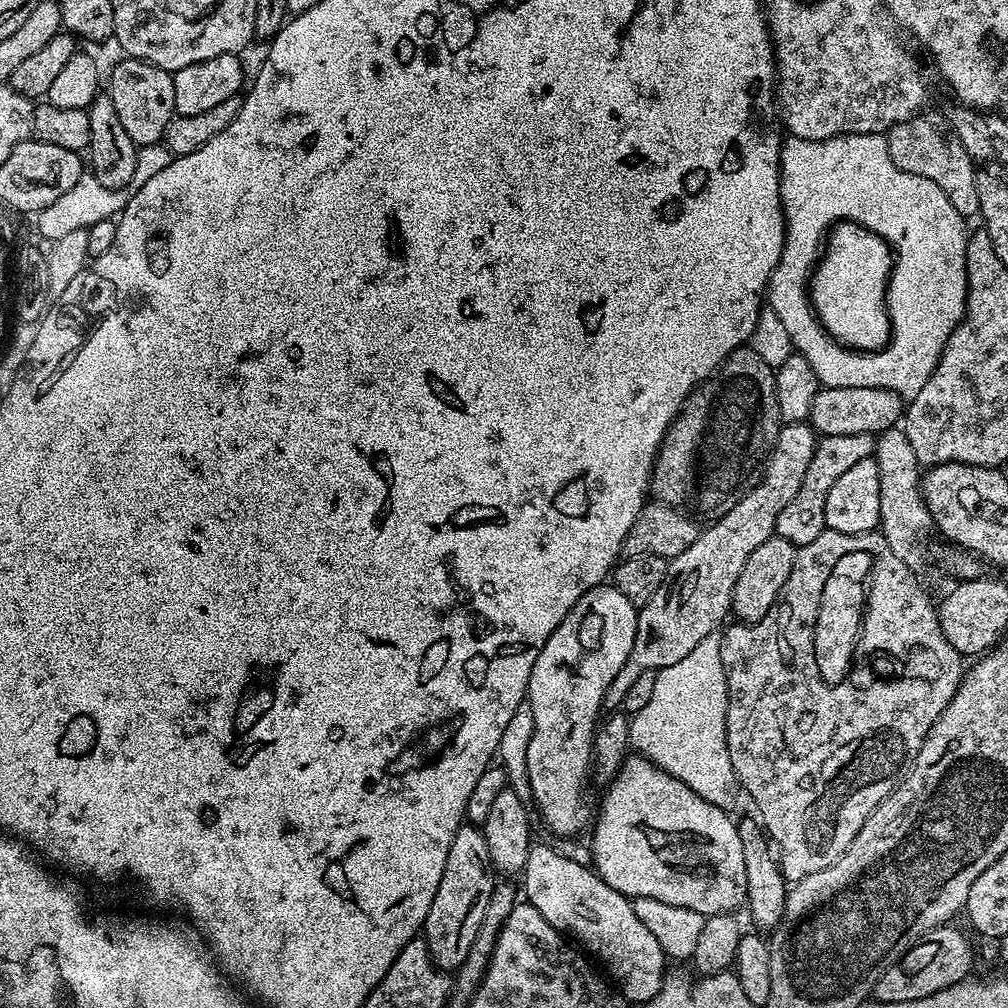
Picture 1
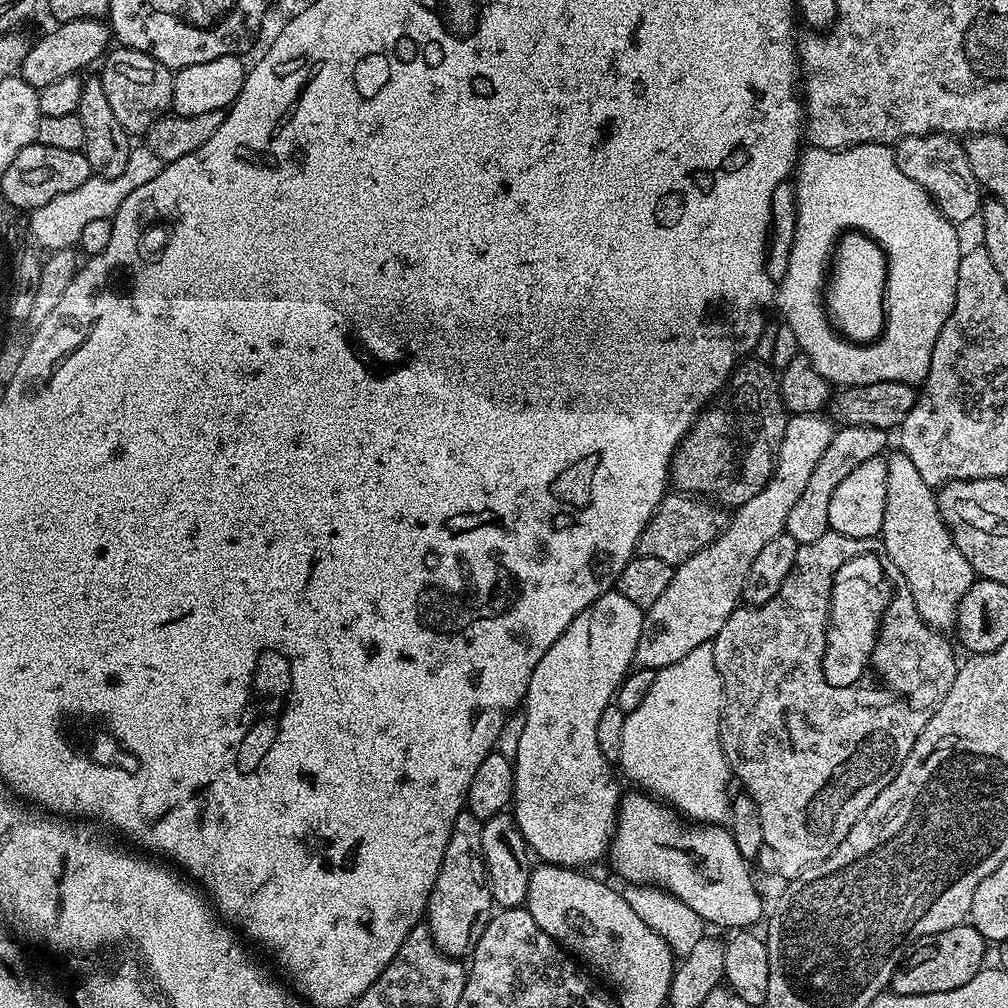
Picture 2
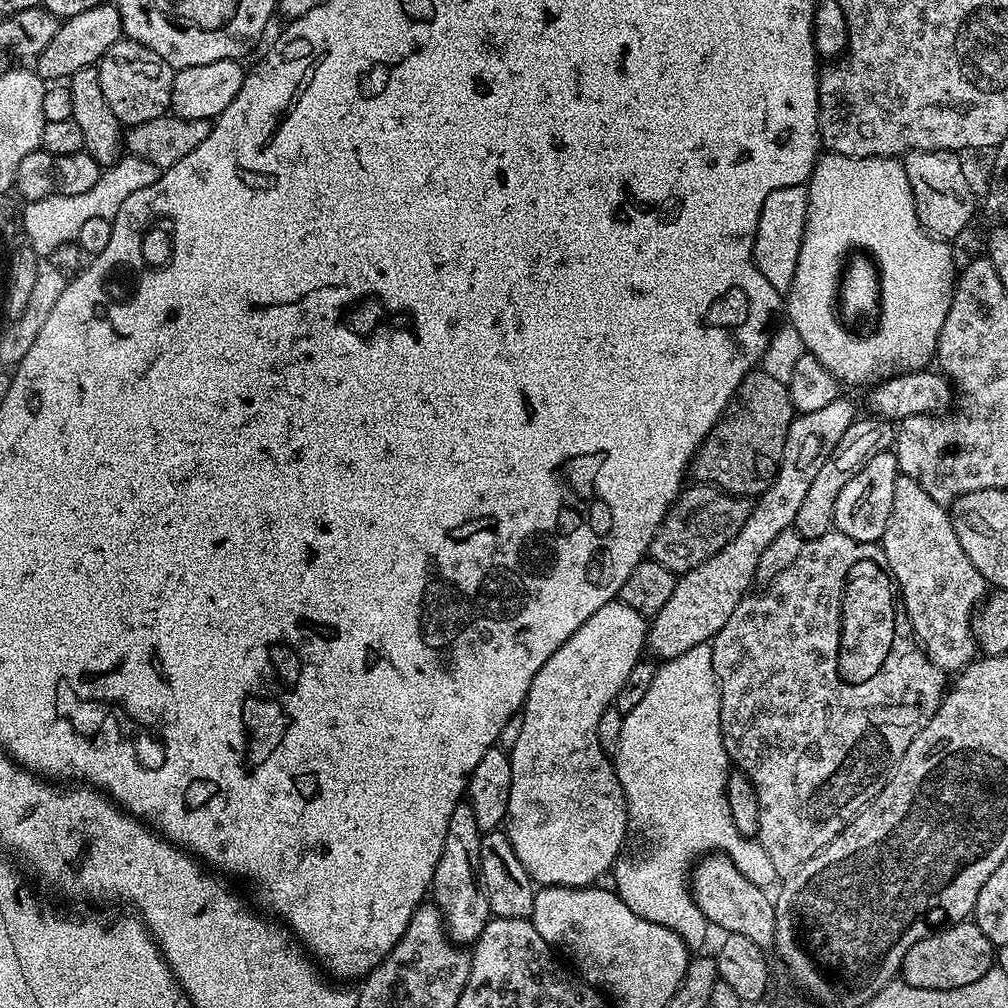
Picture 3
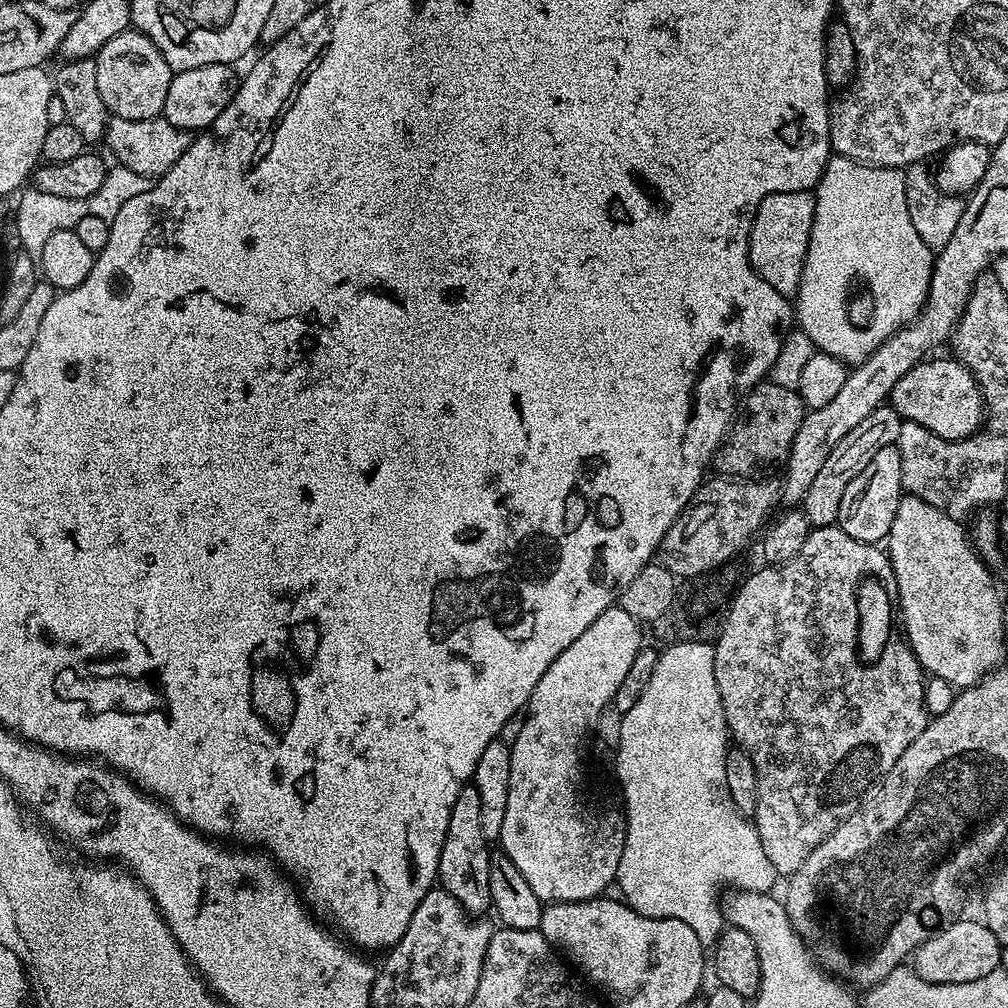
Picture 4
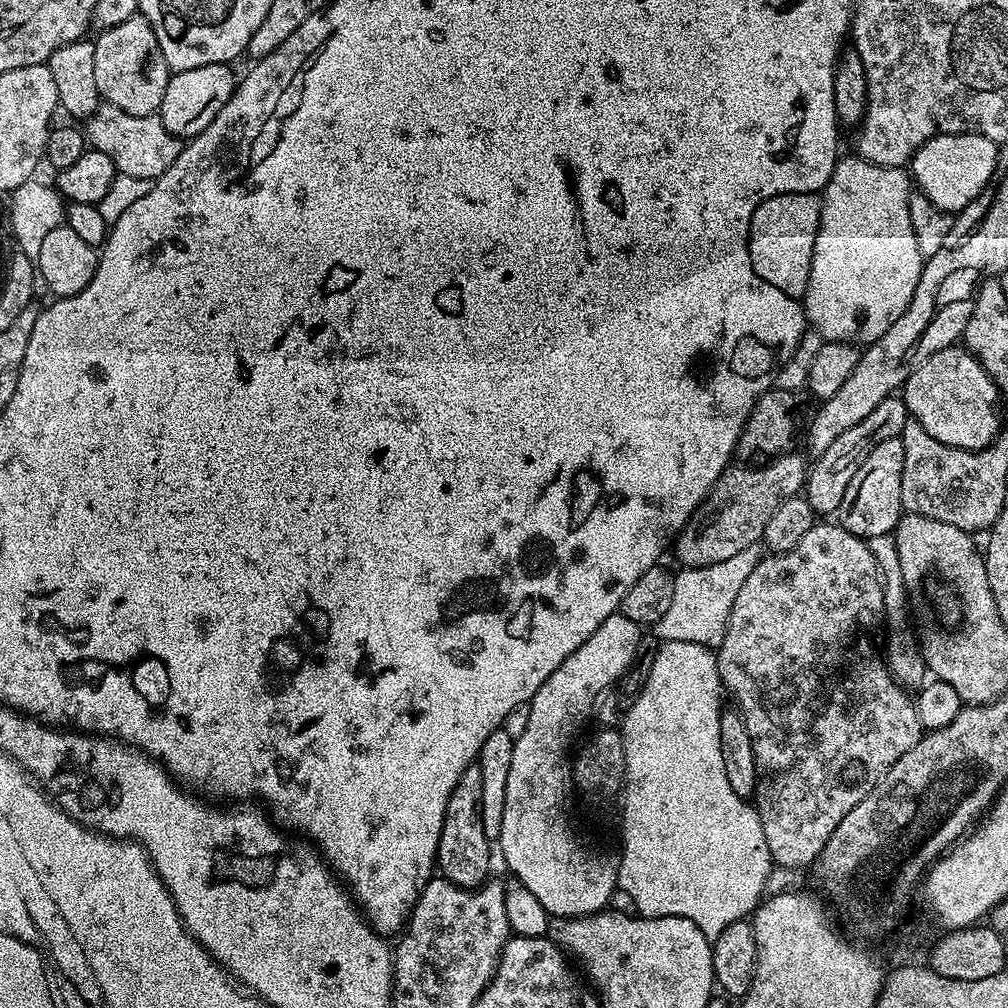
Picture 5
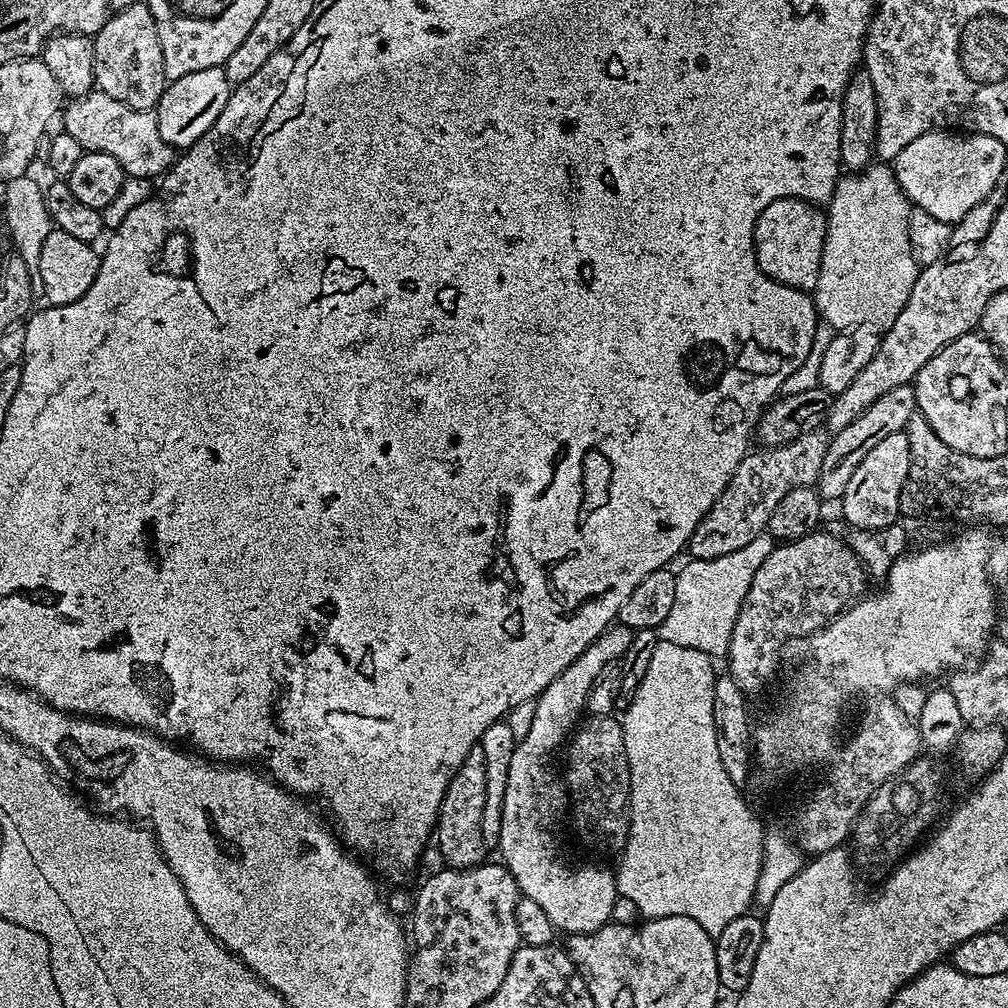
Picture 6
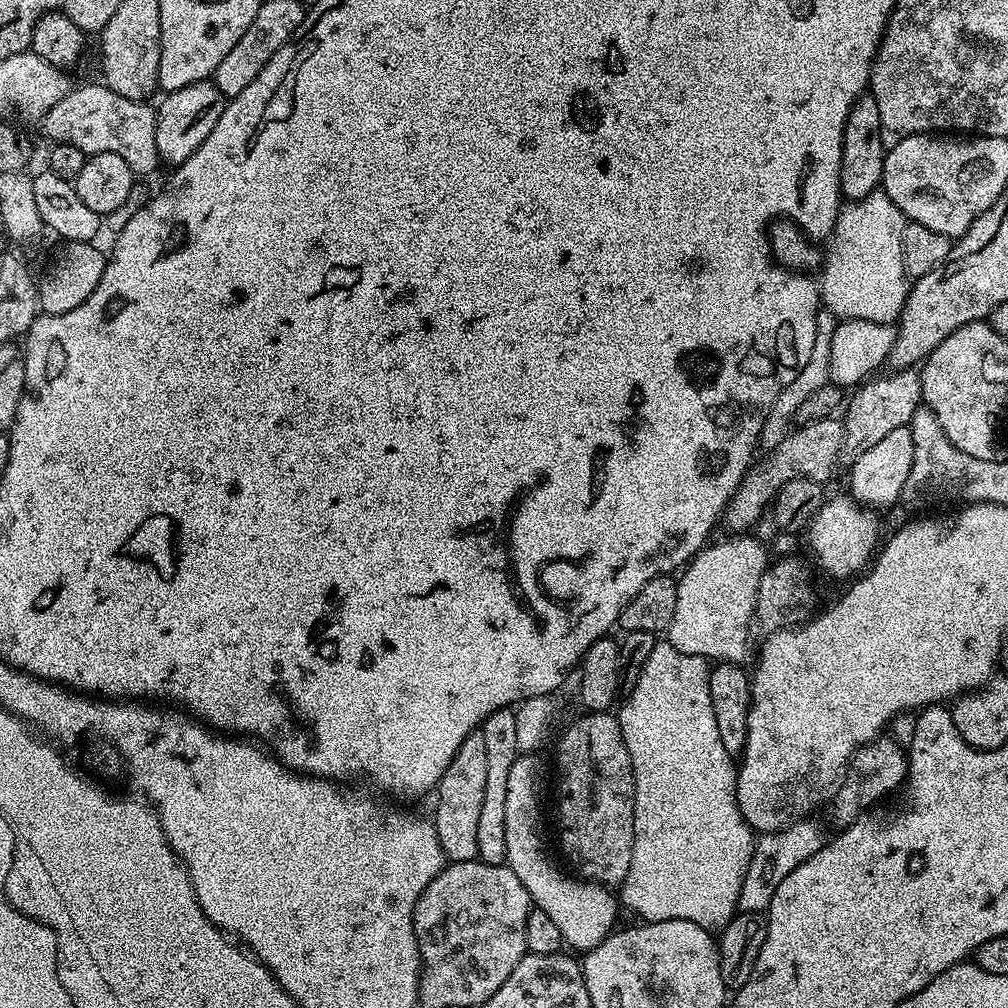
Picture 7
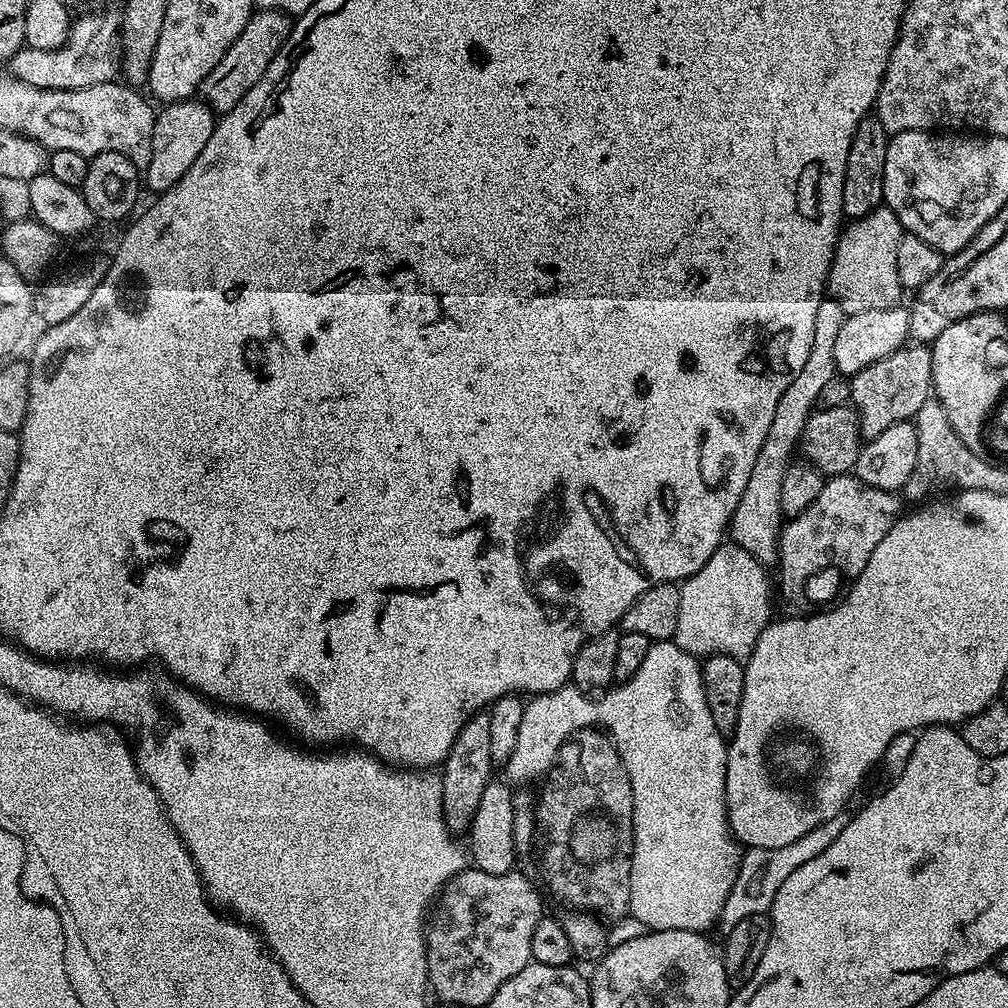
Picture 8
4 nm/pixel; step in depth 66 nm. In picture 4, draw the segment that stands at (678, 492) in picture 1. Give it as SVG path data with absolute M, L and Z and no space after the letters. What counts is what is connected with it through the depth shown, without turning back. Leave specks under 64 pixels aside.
M761 382L748 389L747 396L742 400L742 415L733 423L719 452L714 457L715 467L720 467L725 477L752 478L757 474L768 474L771 468L785 463L792 453L794 434L798 434L798 426L802 426L806 409L799 392L795 388L778 386L769 382Z

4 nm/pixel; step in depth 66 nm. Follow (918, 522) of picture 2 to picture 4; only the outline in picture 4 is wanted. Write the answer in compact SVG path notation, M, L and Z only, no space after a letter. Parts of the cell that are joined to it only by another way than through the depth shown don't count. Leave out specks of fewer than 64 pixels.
M903 495L895 511L894 521L891 522L890 530L885 539L884 546L888 554L889 569L891 570L896 588L894 592L898 603L898 616L904 619L904 628L902 627L903 635L908 641L908 645L912 648L912 653L918 658L920 667L924 669L929 677L937 676L946 682L950 682L953 689L963 690L974 686L979 680L983 680L988 673L1000 667L1005 663L1004 656L1004 608L998 596L998 588L991 574L993 572L989 565L984 563L984 559L976 551L975 545L972 544L967 529L959 525L959 519L946 514L944 511L938 510L937 507L930 506L928 502L922 501L917 496Z

